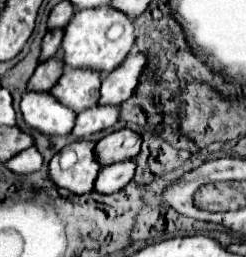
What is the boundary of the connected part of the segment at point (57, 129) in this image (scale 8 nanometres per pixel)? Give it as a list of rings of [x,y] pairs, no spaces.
[[[27,91],[21,101],[23,119],[29,127],[47,135],[67,135],[75,127],[77,113],[51,95],[51,91]]]

